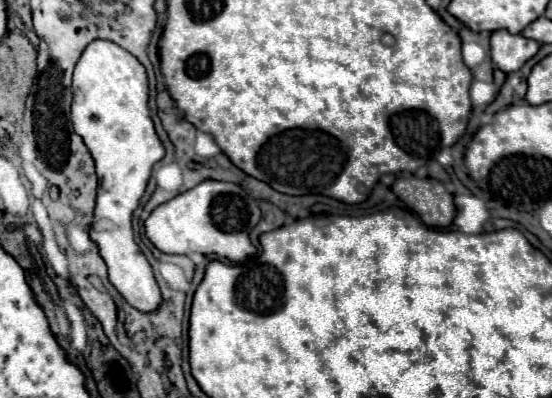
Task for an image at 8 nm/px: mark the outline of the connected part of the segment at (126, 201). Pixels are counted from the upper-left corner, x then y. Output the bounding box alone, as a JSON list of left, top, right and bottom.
[71,40,165,312]

